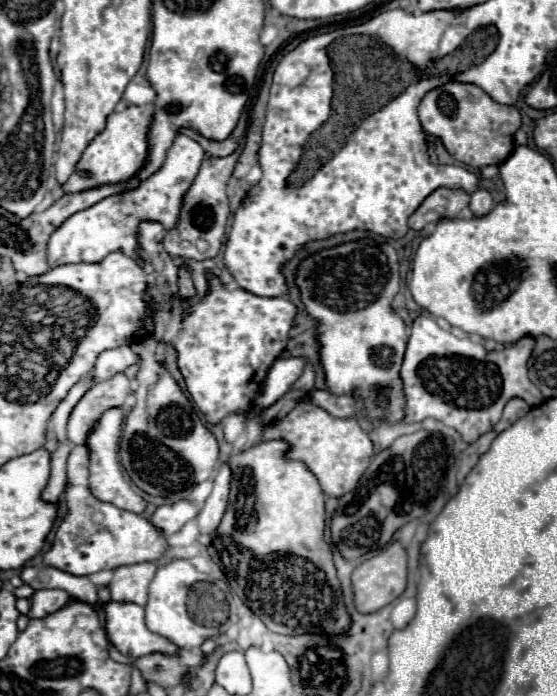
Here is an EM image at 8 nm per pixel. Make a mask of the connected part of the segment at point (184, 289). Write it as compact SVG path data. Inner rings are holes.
M188 268L180 270L180 280L178 282L180 282L180 296L182 298L196 296L196 288L194 288L194 282L192 282L192 276L190 276Z

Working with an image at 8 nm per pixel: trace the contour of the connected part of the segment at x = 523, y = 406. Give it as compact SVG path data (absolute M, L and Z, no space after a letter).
M518 398L508 400L508 404L506 404L504 412L502 412L502 420L508 422L508 424L514 424L514 422L516 422L518 418L522 418L528 410L530 410L530 406L528 406L524 400L518 400Z

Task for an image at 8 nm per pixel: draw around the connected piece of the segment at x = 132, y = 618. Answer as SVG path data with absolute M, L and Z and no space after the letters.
M110 600L102 604L106 616L106 636L108 642L120 650L124 656L144 656L154 650L174 654L178 646L170 640L150 632L144 624L144 608L134 602L116 602Z

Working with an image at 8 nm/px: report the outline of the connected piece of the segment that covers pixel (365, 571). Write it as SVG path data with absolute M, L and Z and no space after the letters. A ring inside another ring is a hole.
M392 542L384 552L378 556L362 562L354 574L352 574L352 584L354 584L354 604L360 612L376 612L396 600L404 590L406 590L406 580L408 580L408 566L404 564L404 546L400 542Z

